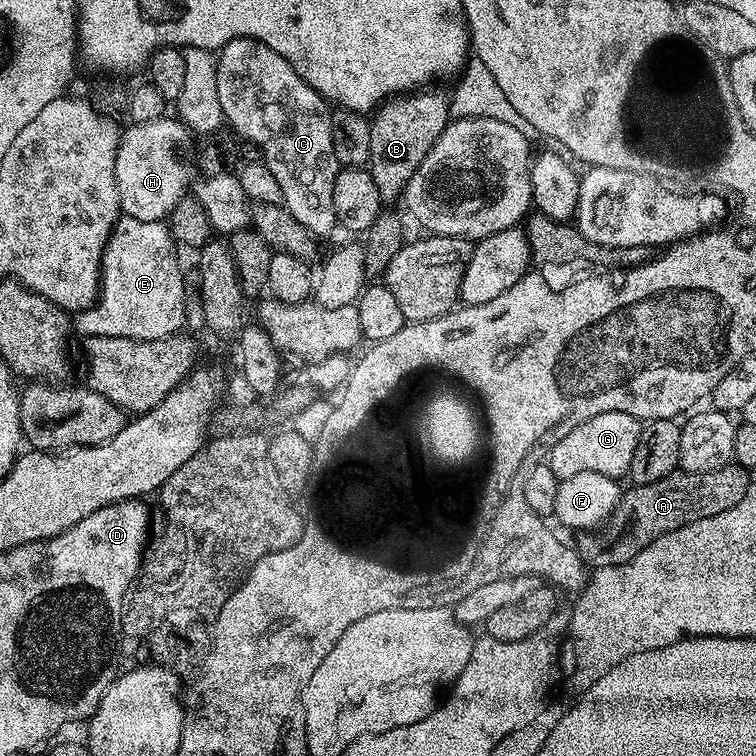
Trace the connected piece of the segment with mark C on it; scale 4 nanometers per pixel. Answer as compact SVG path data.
M243 36L231 40L225 48L219 49L217 59L218 101L221 102L223 119L237 132L240 140L254 142L260 148L262 163L278 178L282 190L282 203L298 222L313 237L328 236L337 231L338 225L334 214L334 178L340 173L341 166L335 160L334 138L331 137L331 120L333 113L324 97L306 83L296 73L294 66L274 54L270 46L260 40Z

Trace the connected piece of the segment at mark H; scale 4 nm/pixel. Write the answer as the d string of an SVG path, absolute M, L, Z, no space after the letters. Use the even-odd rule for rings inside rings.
M157 118L143 122L129 123L129 128L123 129L118 154L116 155L116 185L120 199L120 211L130 218L141 219L142 222L163 221L171 217L174 206L189 191L188 172L182 161L176 157L176 148L180 148L190 137L190 131L179 118Z

